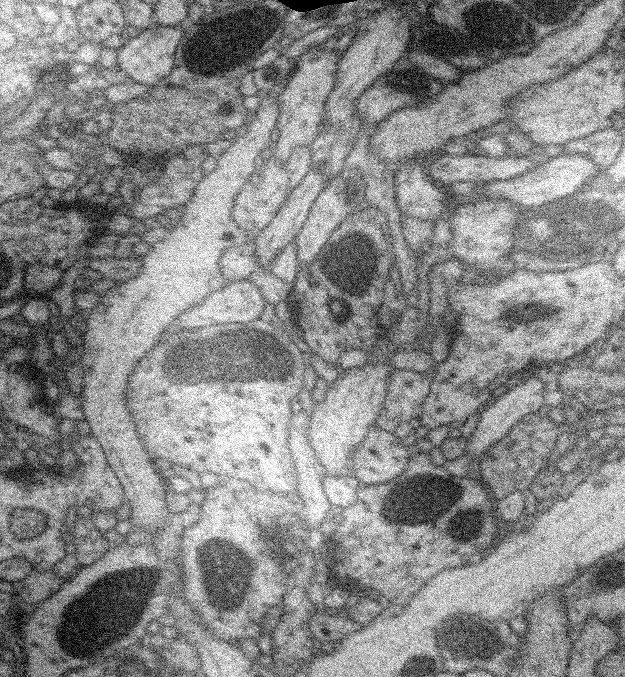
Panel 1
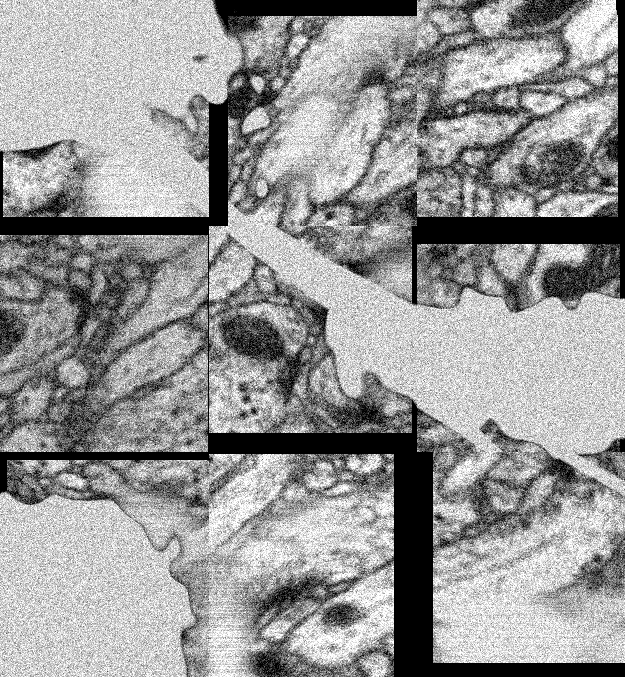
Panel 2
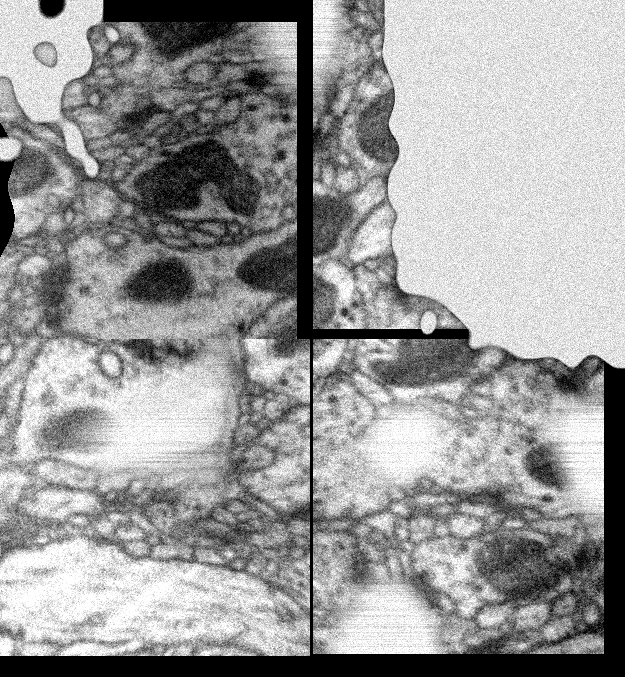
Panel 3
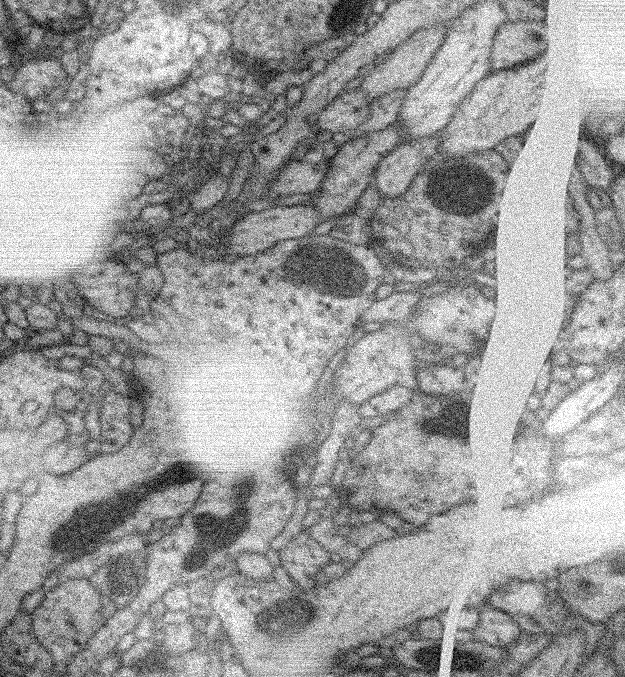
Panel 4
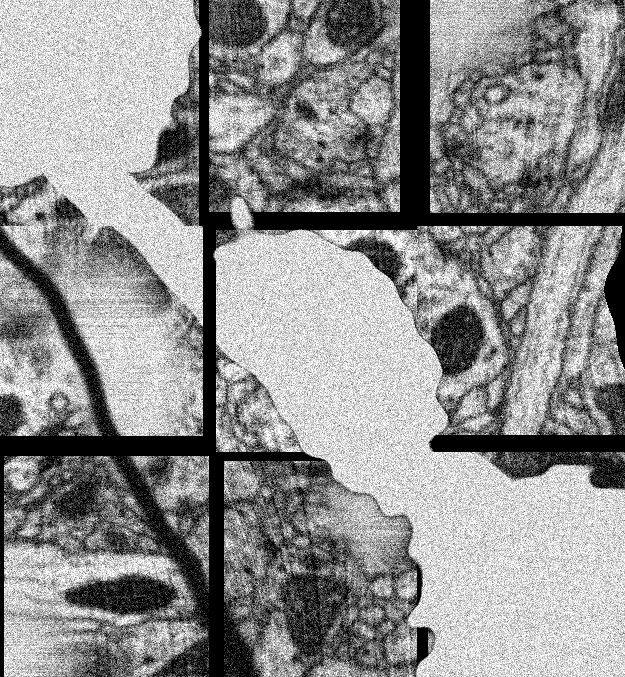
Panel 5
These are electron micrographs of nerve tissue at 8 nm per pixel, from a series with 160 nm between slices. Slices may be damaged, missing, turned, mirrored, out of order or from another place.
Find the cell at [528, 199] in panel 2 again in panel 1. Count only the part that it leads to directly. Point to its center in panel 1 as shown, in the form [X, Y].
[483, 239]

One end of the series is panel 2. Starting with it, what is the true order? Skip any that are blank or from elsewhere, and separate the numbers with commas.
2, 4, 1, 5, 3

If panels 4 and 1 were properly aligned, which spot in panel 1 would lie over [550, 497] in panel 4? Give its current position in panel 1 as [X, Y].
[490, 548]

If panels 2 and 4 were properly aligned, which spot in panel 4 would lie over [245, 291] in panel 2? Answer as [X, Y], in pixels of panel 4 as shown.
[338, 228]

